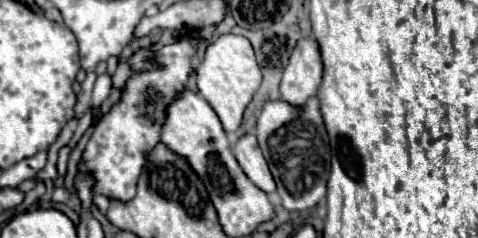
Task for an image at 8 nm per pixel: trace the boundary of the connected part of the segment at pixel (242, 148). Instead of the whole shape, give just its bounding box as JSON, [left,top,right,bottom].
[233,135,275,193]

